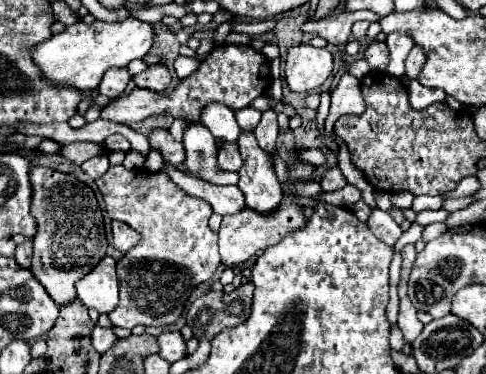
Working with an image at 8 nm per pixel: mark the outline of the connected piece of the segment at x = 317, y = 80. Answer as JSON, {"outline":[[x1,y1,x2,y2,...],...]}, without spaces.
{"outline":[[295,45,287,51,285,79,291,91,311,93,325,83,333,69,333,55,329,49,315,49,313,45]]}

